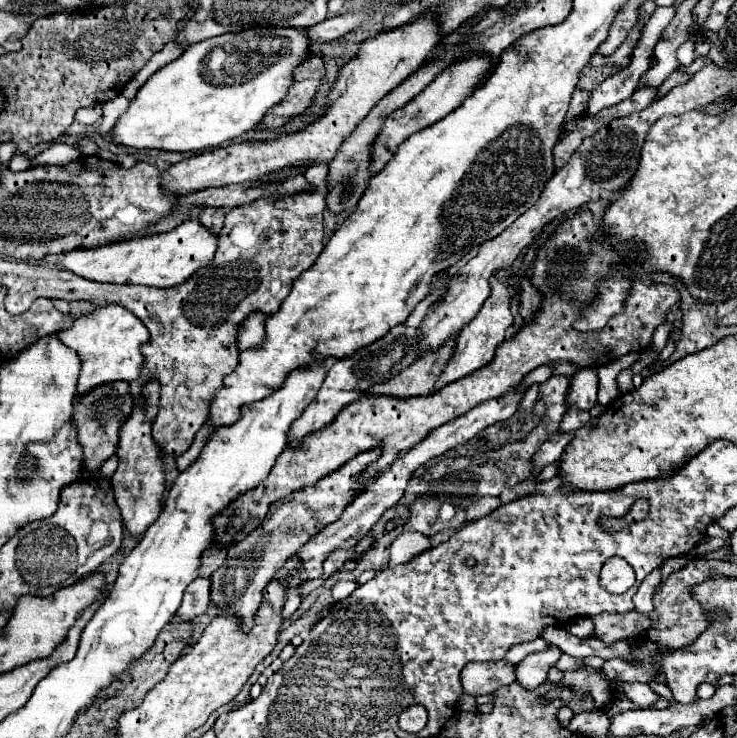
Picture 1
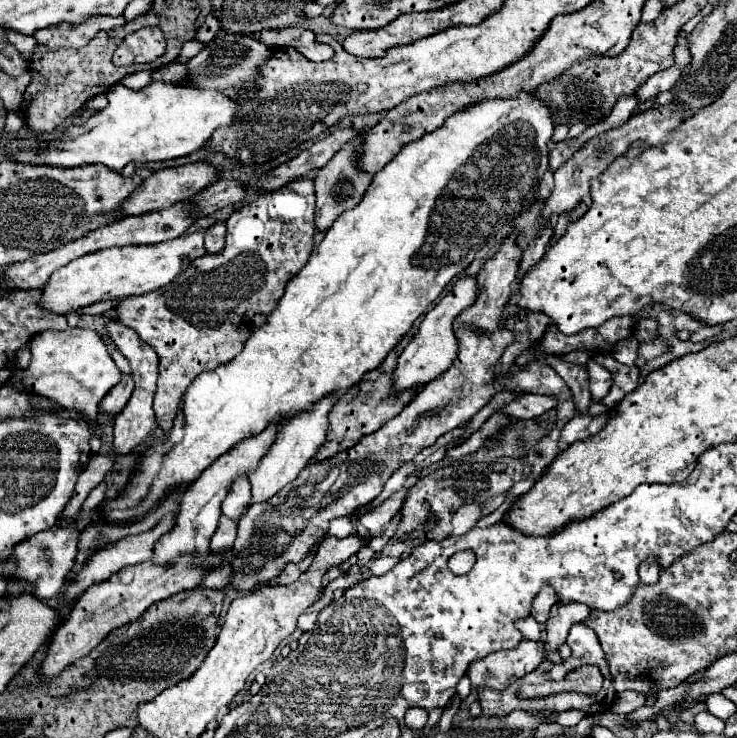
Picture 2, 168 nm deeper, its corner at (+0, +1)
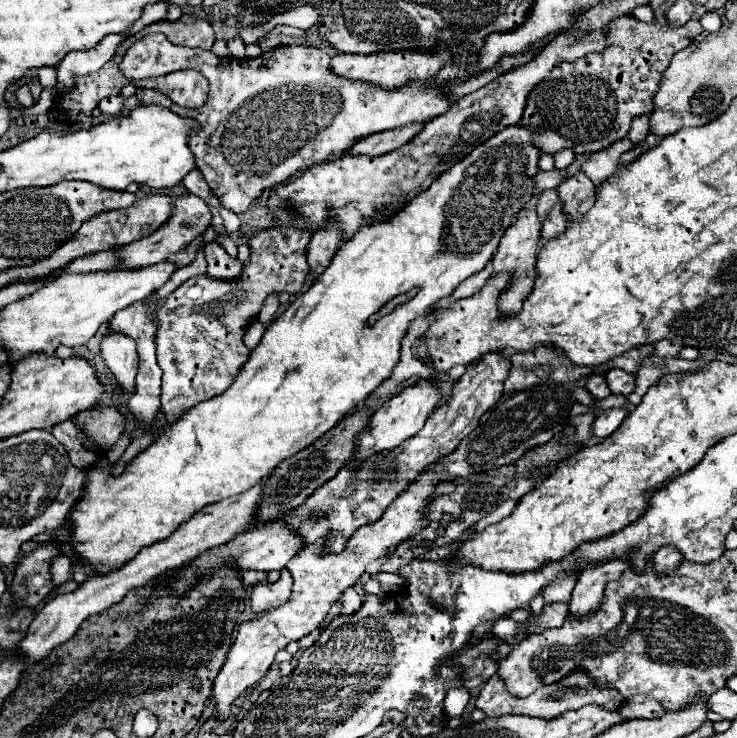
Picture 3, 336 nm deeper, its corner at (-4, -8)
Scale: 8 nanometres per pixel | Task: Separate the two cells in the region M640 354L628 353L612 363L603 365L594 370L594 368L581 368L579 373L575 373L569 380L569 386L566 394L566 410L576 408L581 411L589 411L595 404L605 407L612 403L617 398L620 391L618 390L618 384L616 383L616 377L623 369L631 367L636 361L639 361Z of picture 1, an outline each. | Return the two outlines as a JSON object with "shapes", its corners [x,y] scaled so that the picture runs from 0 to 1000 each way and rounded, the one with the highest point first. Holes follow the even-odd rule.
{"shapes":[[[[852,478],[830,492],[818,495],[811,499],[811,534],[810,534],[810,546],[821,551],[830,546],[830,543],[837,539],[841,530],[839,528],[839,520],[836,519],[836,511],[840,508],[845,500],[856,497],[863,489],[867,489],[868,480],[864,478]]],[[[788,499],[772,515],[768,534],[768,556],[782,553],[799,557],[810,547],[811,504],[806,499]]]]}

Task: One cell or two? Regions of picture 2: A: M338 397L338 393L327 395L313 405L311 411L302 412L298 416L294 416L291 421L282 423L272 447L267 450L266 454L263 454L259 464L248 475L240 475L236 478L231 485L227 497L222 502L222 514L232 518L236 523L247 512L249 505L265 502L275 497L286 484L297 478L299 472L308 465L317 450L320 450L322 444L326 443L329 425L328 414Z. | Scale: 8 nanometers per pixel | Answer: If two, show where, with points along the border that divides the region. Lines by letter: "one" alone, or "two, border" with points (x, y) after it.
A: two, border (248, 475), (247, 478), (250, 486), (249, 504)

